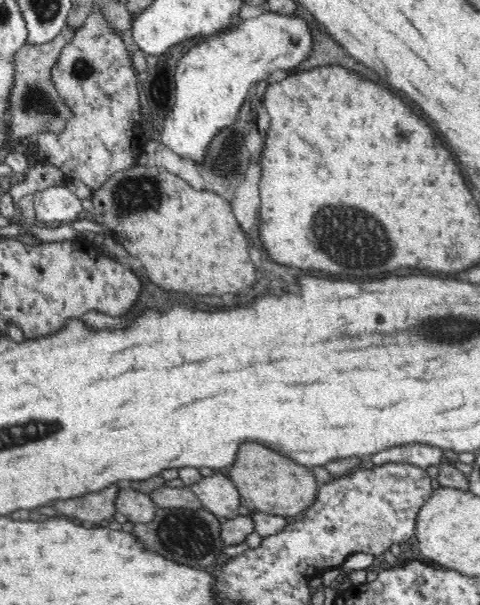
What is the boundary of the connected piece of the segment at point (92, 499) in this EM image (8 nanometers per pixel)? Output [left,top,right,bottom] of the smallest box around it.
[68,486,122,524]

